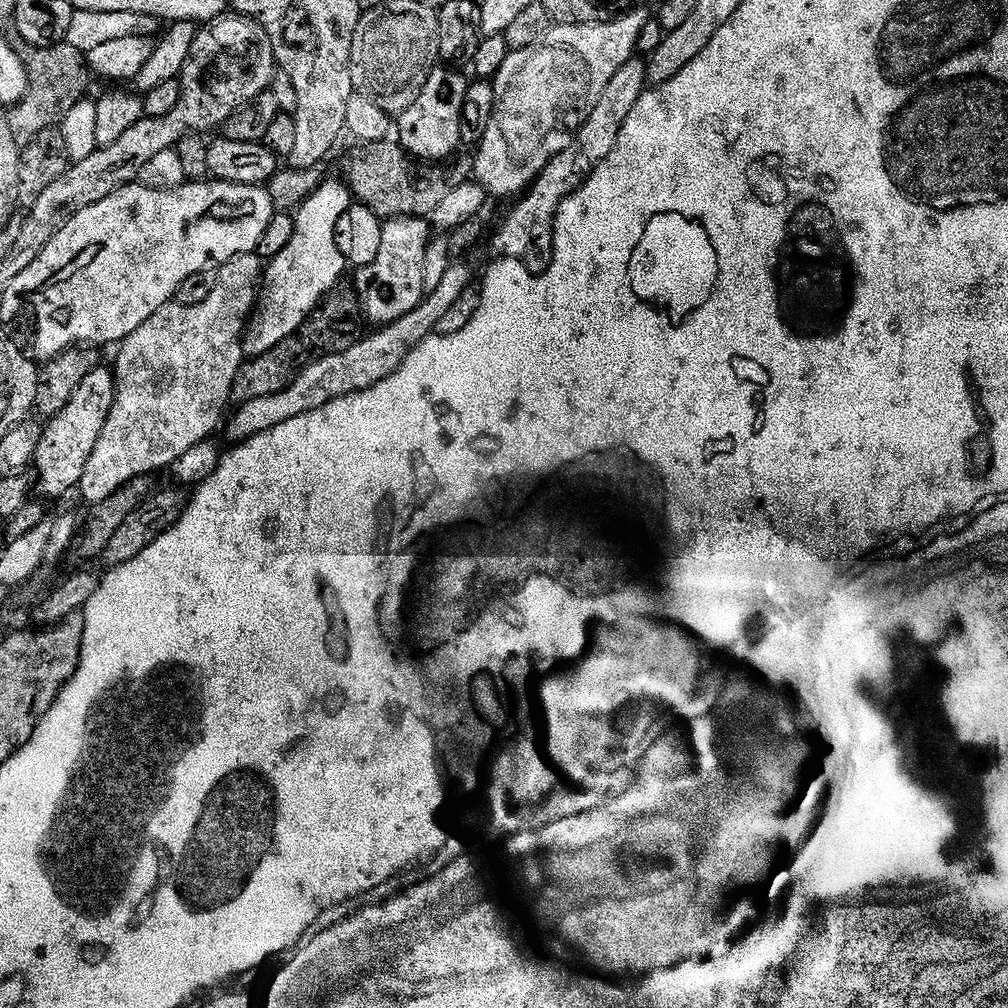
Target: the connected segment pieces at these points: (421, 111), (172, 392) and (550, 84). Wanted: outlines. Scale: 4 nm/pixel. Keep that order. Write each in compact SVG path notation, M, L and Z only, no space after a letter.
M452 66L436 67L430 74L426 86L422 86L422 94L414 102L414 106L399 113L398 143L409 156L417 161L444 162L453 155L451 152L456 147L461 147L461 120L470 80L460 72L463 71Z
M247 252L219 265L216 285L205 302L185 306L171 300L151 315L119 345L115 378L115 402L102 428L98 443L86 462L86 470L78 489L89 505L110 498L130 480L171 467L179 455L207 439L219 424L226 404L231 401L233 380L245 359L243 335L256 307L258 289L262 284L262 261Z
M647 7L633 8L631 12L626 12L623 16L618 17L618 19L611 20L605 24L561 24L553 27L552 31L540 41L538 47L527 48L521 52L509 51L508 57L494 77L496 101L494 102L493 116L490 118L489 126L486 127L484 139L481 140L475 149L475 152L477 151L476 156L474 155L474 180L485 189L489 197L512 196L515 192L519 192L519 194L523 193L536 180L547 164L571 145L576 133L590 117L594 106L597 105L602 92L606 89L607 83L614 78L614 74L618 73L619 68L627 60L631 59L637 51L635 50L636 43L639 42L640 35L643 34L644 27L648 24L648 11Z

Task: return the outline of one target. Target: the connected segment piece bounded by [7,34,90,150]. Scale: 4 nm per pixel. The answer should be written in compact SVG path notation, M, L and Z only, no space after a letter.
M12 34L8 36L8 45L20 55L20 61L24 63L24 69L28 71L28 92L19 104L11 105L7 109L8 132L12 135L11 143L23 150L30 142L34 142L34 138L38 138L38 134L60 125L66 118L66 114L70 114L70 110L74 110L74 106L78 106L78 102L89 95L88 78L90 79L90 69L85 53L75 44L65 42L55 48L39 48L26 43L21 36Z

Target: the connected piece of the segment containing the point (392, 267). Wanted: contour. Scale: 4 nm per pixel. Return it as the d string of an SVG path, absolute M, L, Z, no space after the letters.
M418 216L389 219L381 230L381 249L377 260L356 272L354 291L365 321L372 326L385 326L409 314L425 297L423 266L430 241L430 224Z

